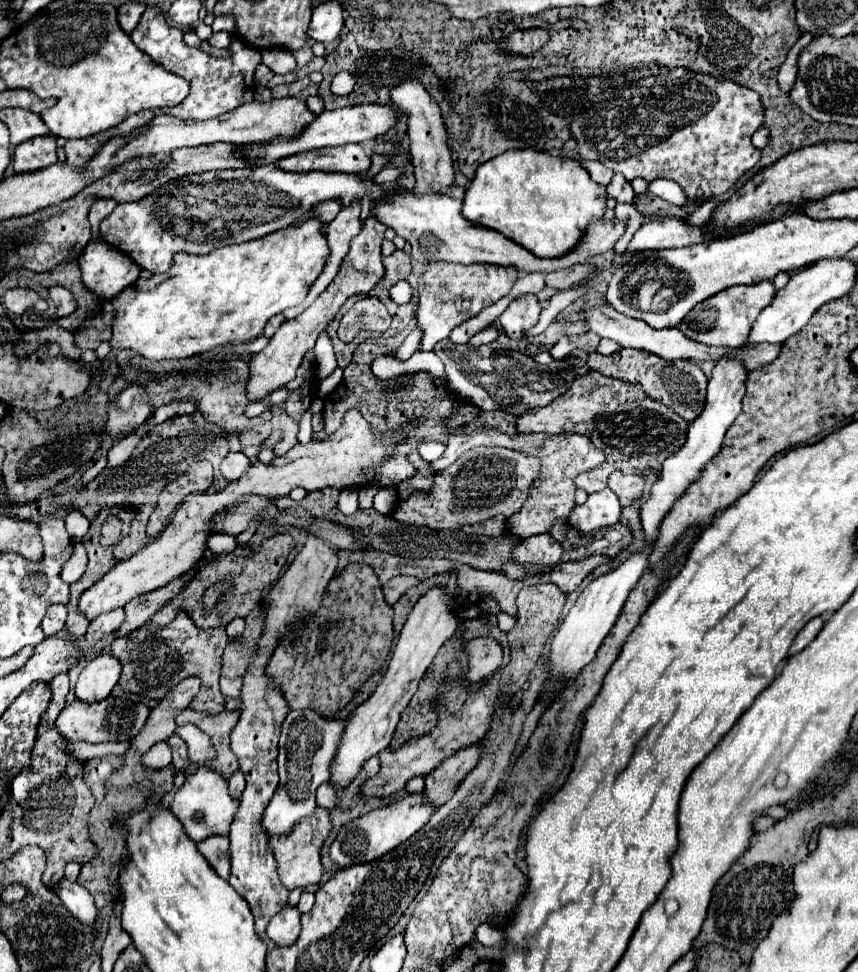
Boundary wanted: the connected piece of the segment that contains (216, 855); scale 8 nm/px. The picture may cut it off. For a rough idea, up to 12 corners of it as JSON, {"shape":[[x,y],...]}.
{"shape":[[211,835],[197,843],[211,869],[229,879],[229,837]]}

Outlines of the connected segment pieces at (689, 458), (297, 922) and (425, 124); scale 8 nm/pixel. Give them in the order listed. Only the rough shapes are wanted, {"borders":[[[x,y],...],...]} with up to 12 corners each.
{"borders":[[[715,363],[703,413],[643,503],[649,537],[719,453],[741,413],[747,369]],[[283,905],[267,927],[267,937],[285,947],[297,941],[301,913]],[[409,79],[391,91],[407,115],[421,193],[447,193],[453,151],[439,105]]]}

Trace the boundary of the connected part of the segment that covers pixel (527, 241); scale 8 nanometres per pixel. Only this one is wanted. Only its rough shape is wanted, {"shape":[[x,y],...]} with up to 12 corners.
{"shape":[[537,149],[483,163],[463,217],[559,259],[607,189]]}

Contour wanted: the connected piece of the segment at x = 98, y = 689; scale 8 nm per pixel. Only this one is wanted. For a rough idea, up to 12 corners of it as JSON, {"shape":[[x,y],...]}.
{"shape":[[113,655],[91,659],[75,685],[79,701],[111,695],[121,675]]}

